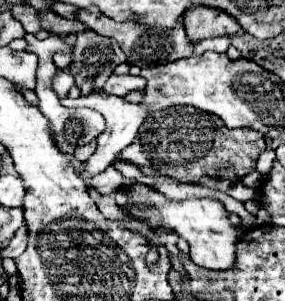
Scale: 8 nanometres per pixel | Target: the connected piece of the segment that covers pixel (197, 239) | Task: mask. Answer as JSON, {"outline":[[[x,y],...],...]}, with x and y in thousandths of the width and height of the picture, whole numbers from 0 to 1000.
{"outline":[[[460,608],[460,714],[474,728],[502,728],[530,754],[586,754],[649,794],[670,821],[670,860],[719,894],[811,894],[825,867],[825,814],[846,787],[846,767],[818,754],[796,728],[796,694],[754,654],[656,654],[642,668],[593,661],[586,648],[558,641],[551,628],[509,608]]]}

